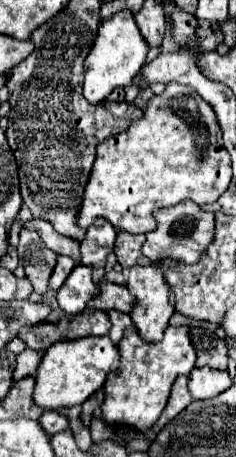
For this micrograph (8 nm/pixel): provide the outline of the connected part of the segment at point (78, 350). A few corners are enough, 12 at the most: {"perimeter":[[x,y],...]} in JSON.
{"perimeter":[[108,336],[56,342],[36,370],[34,404],[82,404],[116,370]]}

